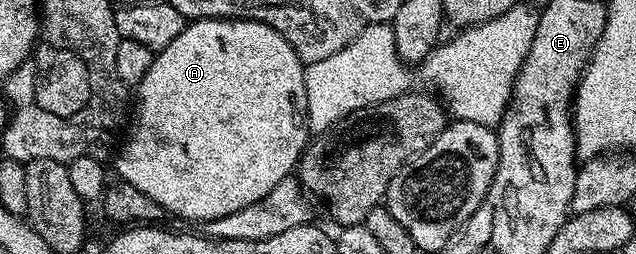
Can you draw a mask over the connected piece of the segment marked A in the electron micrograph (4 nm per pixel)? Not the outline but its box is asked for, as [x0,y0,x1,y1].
[116,20,310,222]

